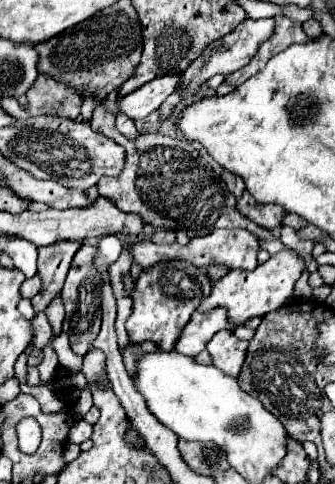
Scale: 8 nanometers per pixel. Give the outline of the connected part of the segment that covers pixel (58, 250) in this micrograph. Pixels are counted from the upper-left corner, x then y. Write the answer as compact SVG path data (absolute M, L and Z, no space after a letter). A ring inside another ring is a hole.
M57 241L53 245L45 245L37 249L39 251L39 275L43 279L43 287L39 295L31 299L35 313L45 311L49 301L61 293L71 259L79 247L81 247L81 241Z

